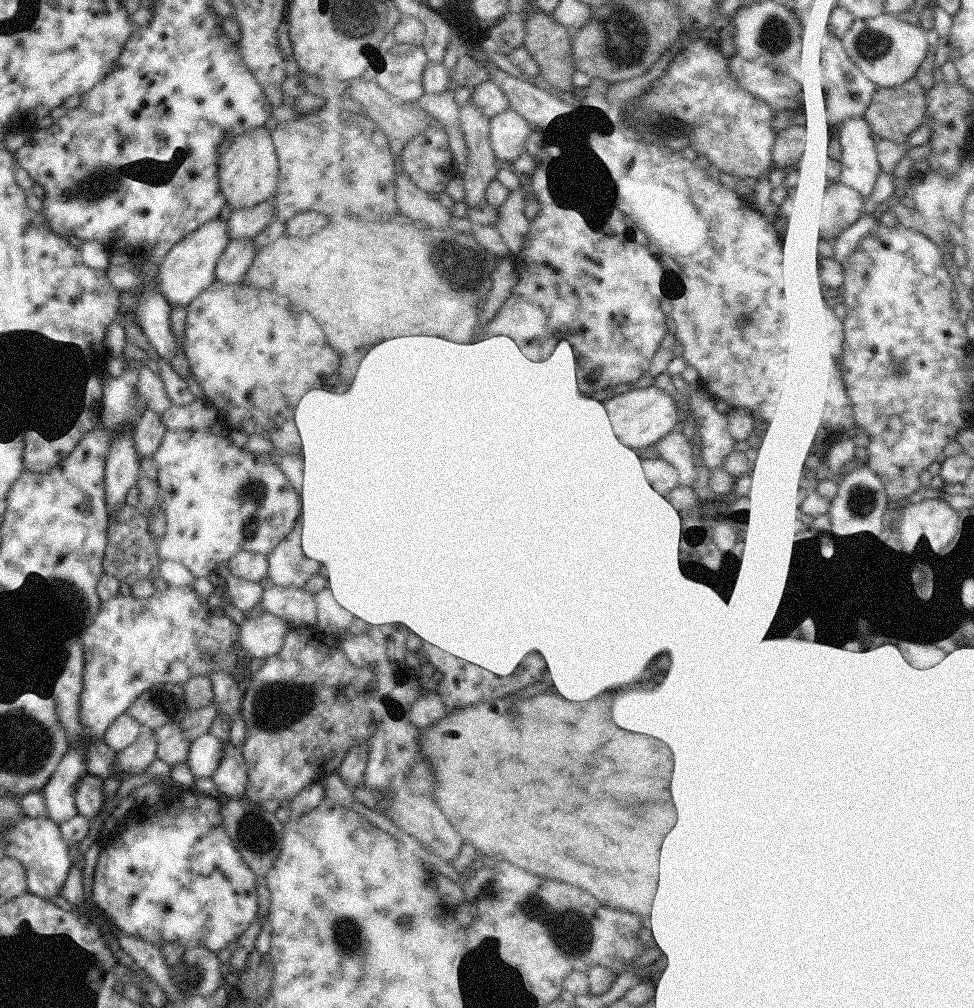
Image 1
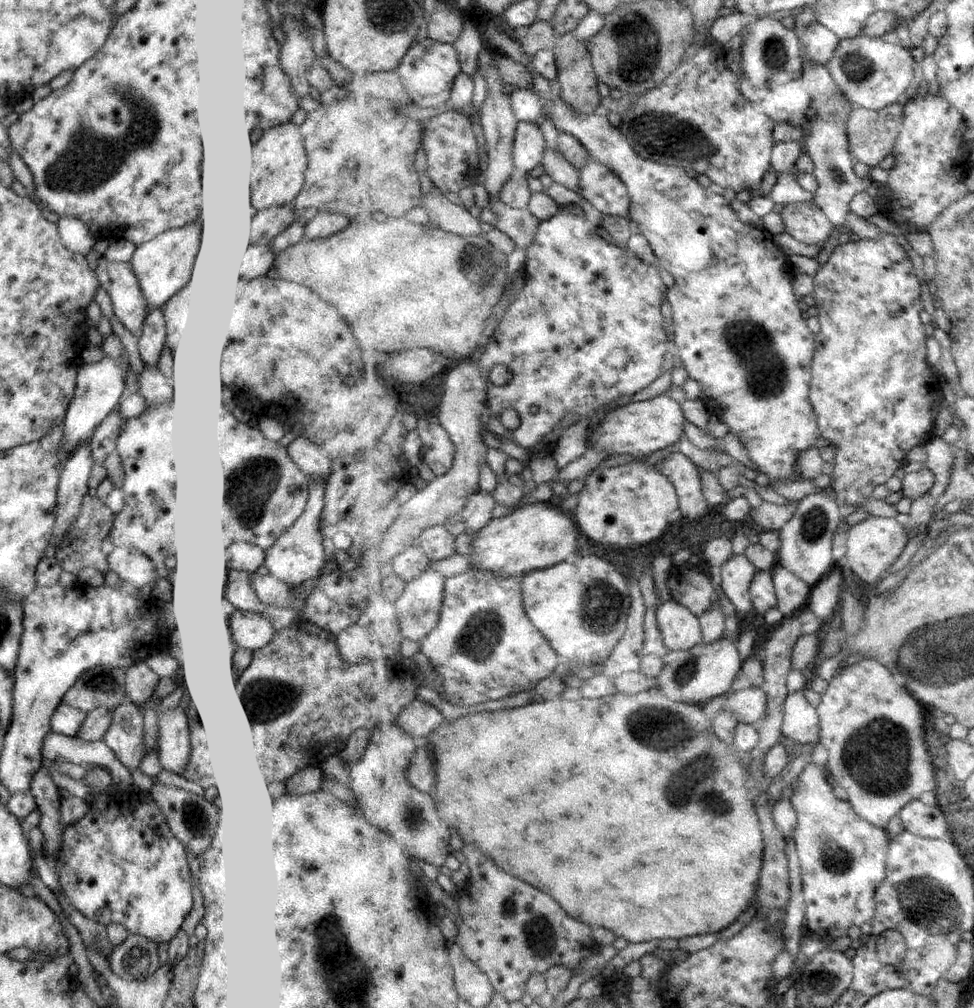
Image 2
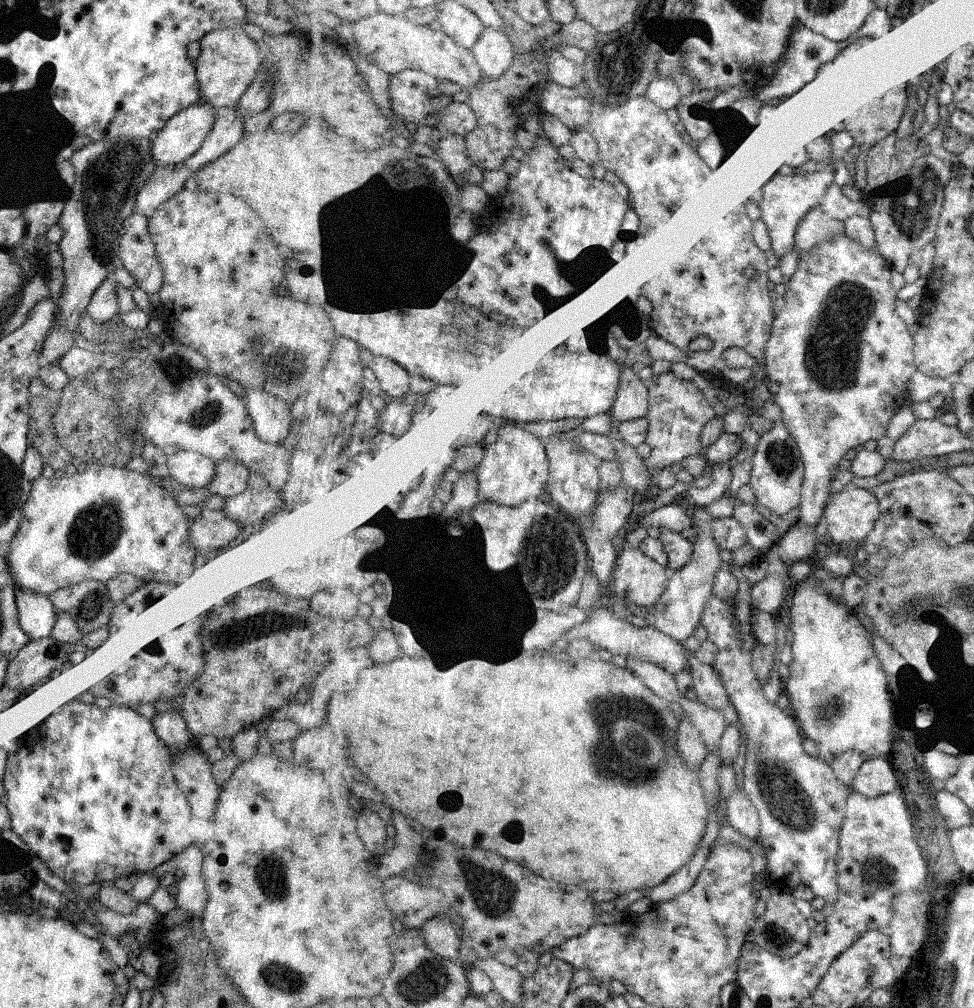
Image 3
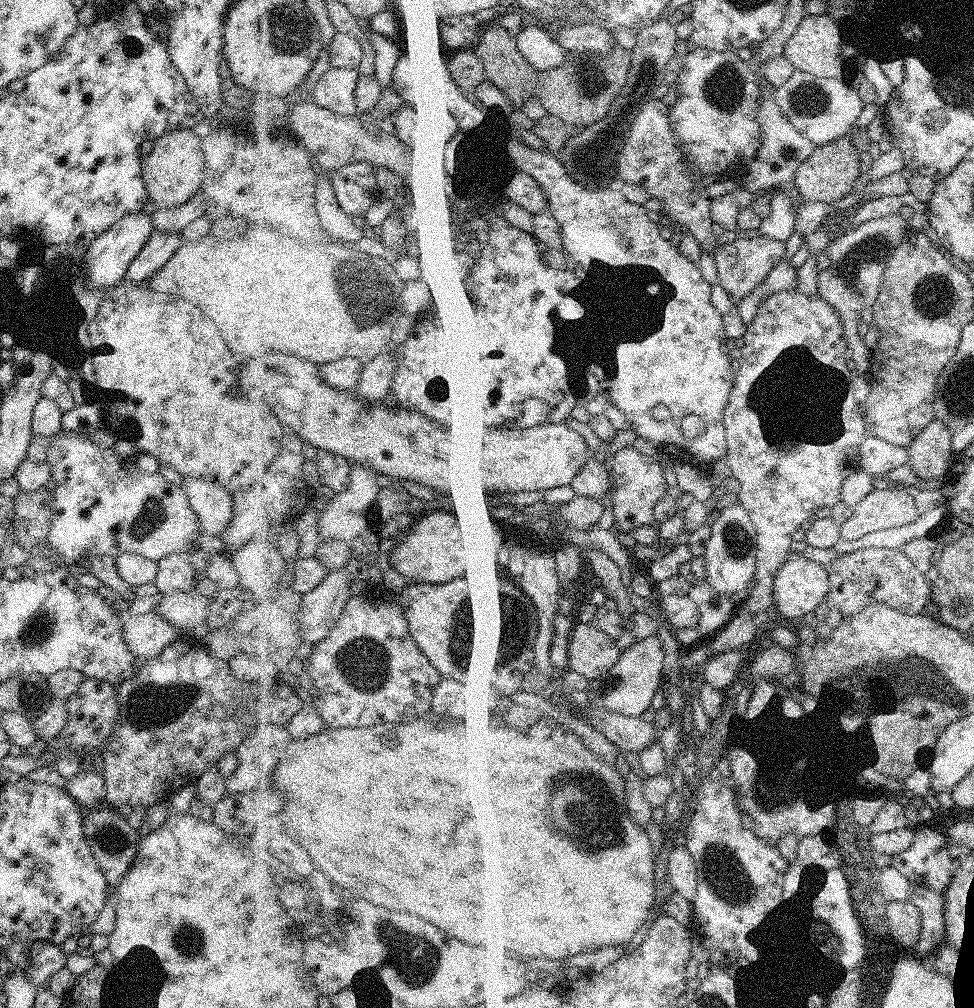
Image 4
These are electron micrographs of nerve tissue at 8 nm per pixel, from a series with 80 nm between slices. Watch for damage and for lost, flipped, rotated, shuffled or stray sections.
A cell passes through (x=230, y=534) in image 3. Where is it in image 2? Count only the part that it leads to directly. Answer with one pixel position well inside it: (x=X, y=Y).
(x=248, y=630)

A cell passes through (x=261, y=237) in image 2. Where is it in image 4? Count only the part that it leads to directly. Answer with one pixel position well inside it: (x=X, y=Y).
(x=174, y=220)

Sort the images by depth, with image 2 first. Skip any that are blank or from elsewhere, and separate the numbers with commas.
2, 1, 4, 3

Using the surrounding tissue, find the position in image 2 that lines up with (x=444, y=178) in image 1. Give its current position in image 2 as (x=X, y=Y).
(x=466, y=181)

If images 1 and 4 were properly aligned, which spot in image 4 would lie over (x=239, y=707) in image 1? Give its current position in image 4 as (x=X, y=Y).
(x=105, y=705)

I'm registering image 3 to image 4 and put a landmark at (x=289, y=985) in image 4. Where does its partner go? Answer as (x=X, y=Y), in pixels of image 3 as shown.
(x=368, y=918)

